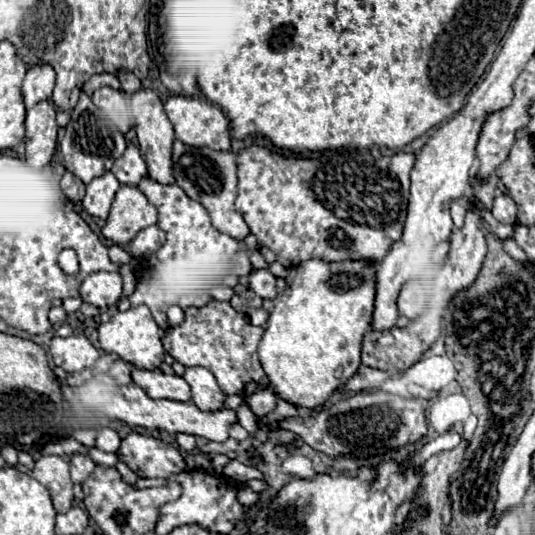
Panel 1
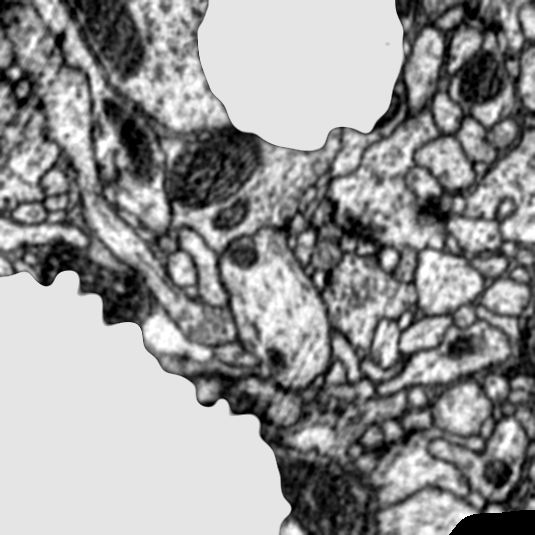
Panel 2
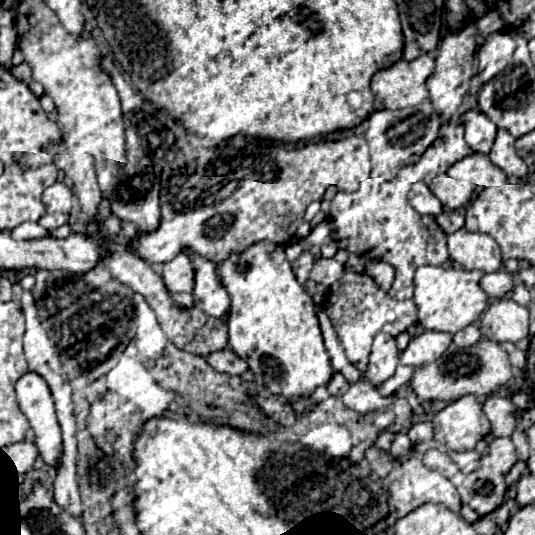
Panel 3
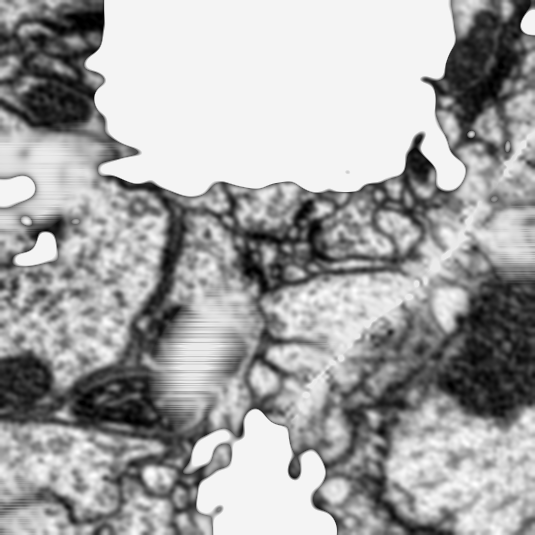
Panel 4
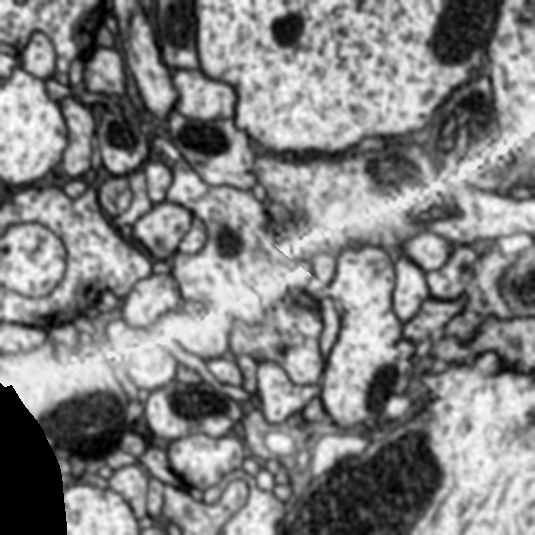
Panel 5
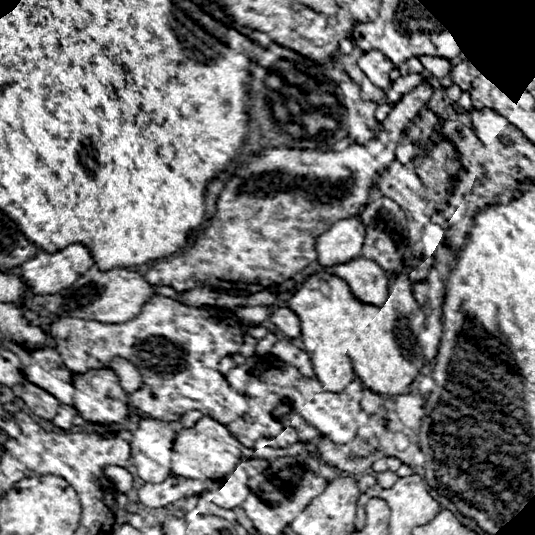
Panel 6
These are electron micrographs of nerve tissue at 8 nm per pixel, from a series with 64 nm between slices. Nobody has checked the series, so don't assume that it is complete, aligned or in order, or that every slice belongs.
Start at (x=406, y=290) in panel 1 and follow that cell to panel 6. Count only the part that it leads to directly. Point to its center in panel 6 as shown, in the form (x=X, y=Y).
(x=341, y=243)

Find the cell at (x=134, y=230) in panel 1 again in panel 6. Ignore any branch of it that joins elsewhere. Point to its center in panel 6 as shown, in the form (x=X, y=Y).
(x=101, y=399)

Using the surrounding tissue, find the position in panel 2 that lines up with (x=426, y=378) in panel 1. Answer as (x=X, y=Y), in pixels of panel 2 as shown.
(x=172, y=346)

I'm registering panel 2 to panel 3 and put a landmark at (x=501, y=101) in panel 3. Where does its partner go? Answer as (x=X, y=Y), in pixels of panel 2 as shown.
(x=472, y=88)

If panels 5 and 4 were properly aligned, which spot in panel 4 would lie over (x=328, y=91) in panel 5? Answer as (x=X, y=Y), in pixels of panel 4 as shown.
(x=104, y=269)

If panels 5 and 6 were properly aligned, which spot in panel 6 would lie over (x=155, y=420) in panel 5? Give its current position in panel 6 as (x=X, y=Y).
(x=266, y=519)

